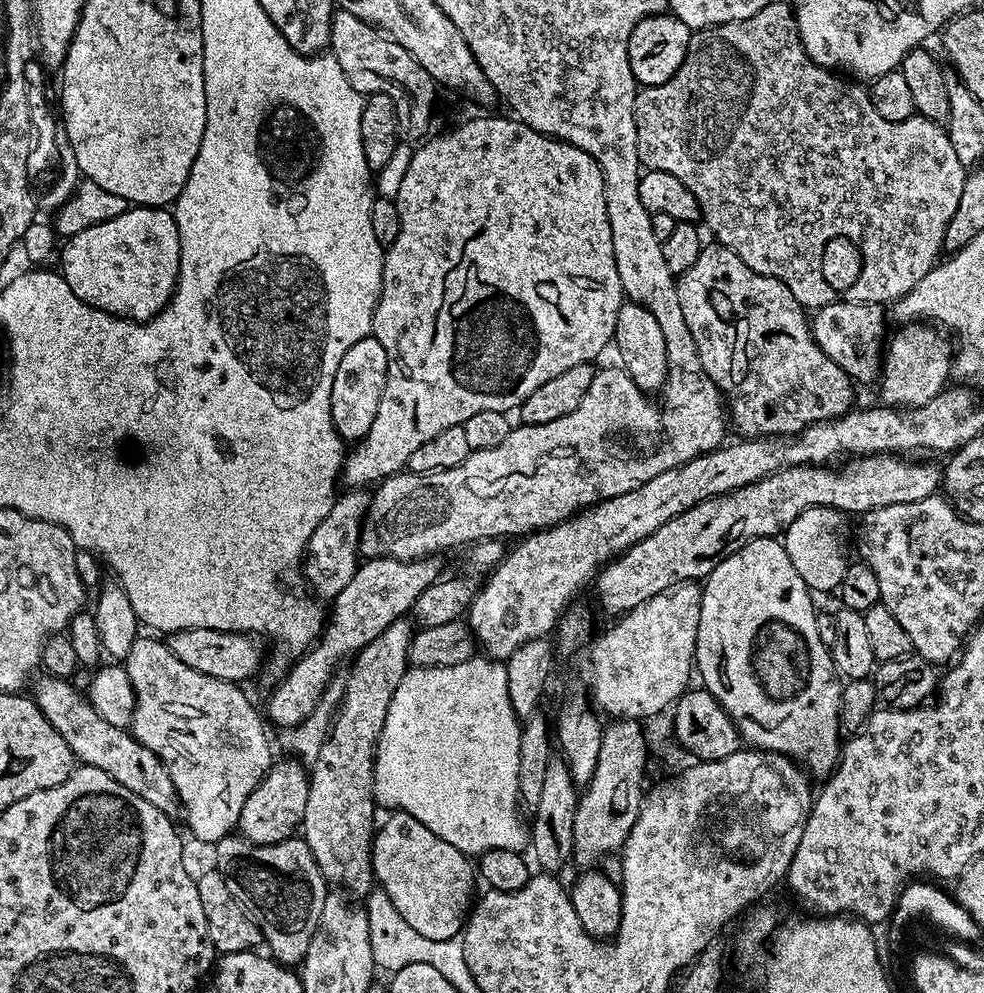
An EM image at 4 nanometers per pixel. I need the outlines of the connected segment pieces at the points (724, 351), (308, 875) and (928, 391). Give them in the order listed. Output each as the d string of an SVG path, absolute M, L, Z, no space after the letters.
M708 242L705 243L704 249L698 254L698 262L694 262L694 266L690 266L690 270L686 270L679 276L676 281L676 289L678 290L678 302L682 306L682 318L696 343L696 353L700 356L700 364L707 376L720 389L723 399L726 401L726 412L730 417L731 427L733 429L737 428L741 437L785 438L795 436L796 433L803 432L809 425L823 424L826 420L834 420L837 416L845 416L853 407L852 387L854 387L854 381L852 377L844 373L842 366L838 366L838 362L826 358L826 354L818 346L816 339L812 337L809 313L804 305L796 301L794 294L790 294L790 290L781 280L763 276L754 270L750 270L750 266L746 266L746 262L742 262L742 258L738 258L738 254L734 254L722 244Z
M229 834L214 845L214 852L217 856L215 867L226 878L230 894L234 894L234 898L238 898L241 906L251 914L266 948L268 944L271 959L285 966L299 965L310 946L310 938L314 938L318 930L322 906L330 891L330 885L322 870L318 870L318 862L314 862L314 854L310 854L307 842L303 838L293 838L277 844L251 844L239 834Z
M913 322L899 329L896 341L889 343L879 377L880 396L885 405L917 408L943 392L952 374L954 344L951 339L932 340L933 329L924 322Z

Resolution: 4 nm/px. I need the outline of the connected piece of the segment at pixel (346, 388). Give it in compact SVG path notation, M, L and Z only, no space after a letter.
M370 335L362 338L362 342L354 342L354 346L342 354L330 394L332 421L341 440L359 442L367 436L370 426L374 426L374 414L378 414L378 402L382 398L387 377L386 350L382 350L382 342L378 342L375 336Z

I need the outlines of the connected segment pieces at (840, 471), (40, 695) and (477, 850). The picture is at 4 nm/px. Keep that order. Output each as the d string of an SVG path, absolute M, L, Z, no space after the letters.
M877 454L857 456L844 462L848 464L841 463L839 466L799 464L793 468L783 468L781 472L770 474L745 488L702 502L678 514L678 518L670 518L666 526L658 526L654 534L642 538L642 542L630 546L622 555L605 564L594 580L596 600L602 611L609 612L612 618L619 618L634 606L654 598L656 594L662 594L676 584L703 581L727 556L734 554L751 540L756 540L759 536L779 537L787 532L794 518L802 515L807 508L835 508L837 512L845 514L863 514L882 506L894 506L898 502L918 502L918 498L937 495L942 484L941 469L932 464L911 464L908 460L911 459L900 454Z
M41 675L36 685L31 685L31 699L42 710L42 714L62 734L66 746L70 746L73 757L81 765L102 770L102 774L110 774L114 782L126 786L138 798L146 798L150 806L154 806L162 814L170 818L181 815L180 799L176 797L174 782L170 782L170 774L152 750L146 750L142 742L138 742L128 728L110 726L106 718L102 718L94 710L94 706L78 689L72 685L71 679L63 680L57 676Z
M473 658L466 662L458 662L458 666L430 666L423 670L409 670L402 678L402 682L398 682L398 690L394 690L394 698L390 698L390 710L386 722L380 731L380 740L376 744L376 765L374 766L374 794L376 795L377 805L381 809L395 810L397 812L405 812L414 818L418 818L418 822L422 822L422 826L426 826L426 830L434 830L434 834L438 834L438 838L442 838L442 842L450 842L450 846L458 846L458 850L462 850L464 855L469 858L479 858L485 852L490 850L510 850L511 852L523 853L530 844L530 828L520 817L520 808L522 809L522 793L520 791L520 730L522 724L516 715L514 706L510 702L510 690L506 688L506 670L501 661L491 658Z

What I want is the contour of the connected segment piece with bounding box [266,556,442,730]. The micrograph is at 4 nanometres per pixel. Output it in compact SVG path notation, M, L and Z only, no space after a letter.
M389 556L365 559L357 567L354 578L350 578L346 590L342 590L342 594L338 594L331 601L330 623L320 633L320 639L307 649L304 655L295 661L292 668L283 675L285 678L280 684L280 689L268 700L267 719L271 723L273 720L274 723L281 724L281 729L287 730L310 715L319 706L324 692L333 683L332 675L335 674L336 667L343 660L351 661L356 653L362 651L370 642L374 642L374 638L378 638L378 634L382 634L382 630L386 630L386 626L390 626L396 620L405 619L411 613L418 594L422 594L422 590L426 590L426 586L435 584L437 580L441 579L442 572L440 572L438 561L436 556L426 556L418 560L399 560Z

